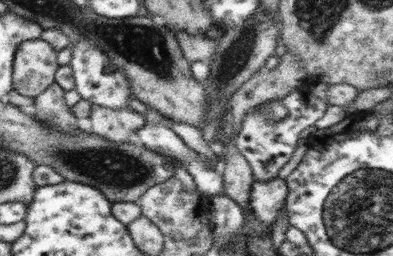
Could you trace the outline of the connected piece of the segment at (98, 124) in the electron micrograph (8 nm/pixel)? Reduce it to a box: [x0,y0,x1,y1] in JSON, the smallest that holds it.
[89,104,146,144]

